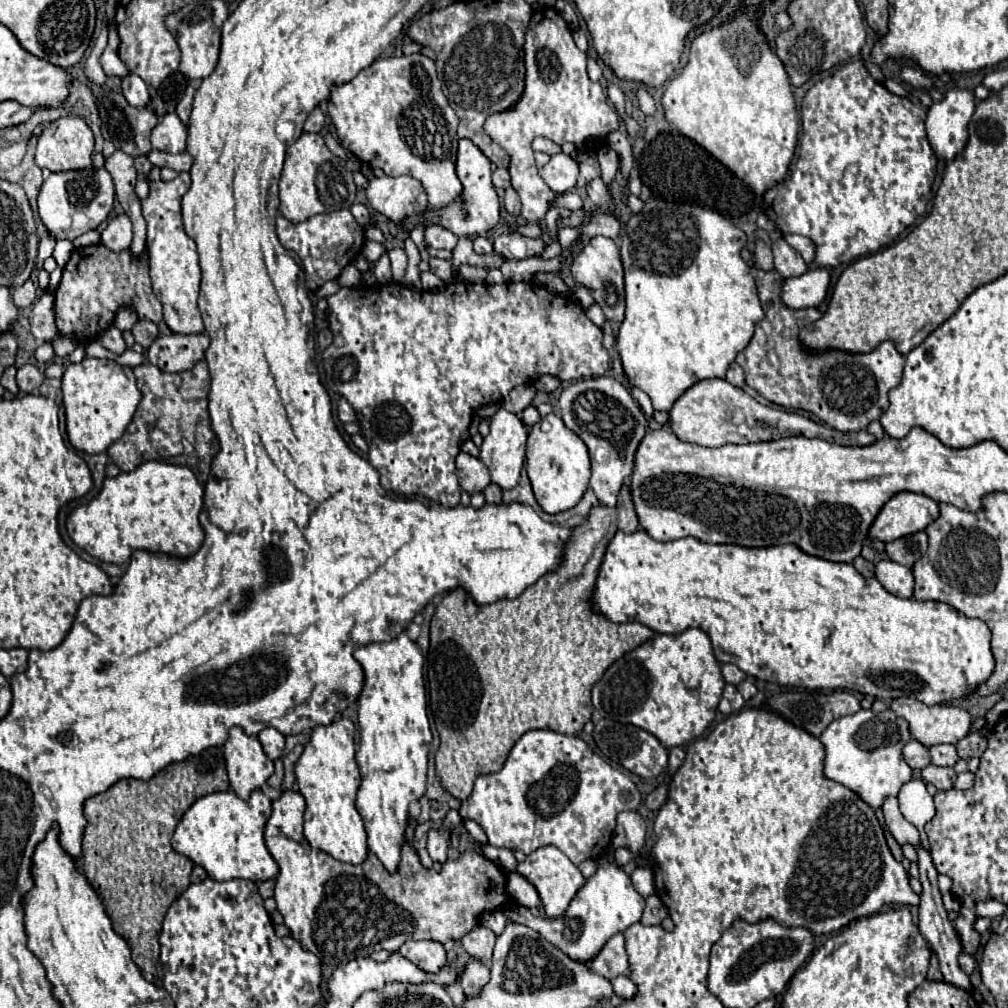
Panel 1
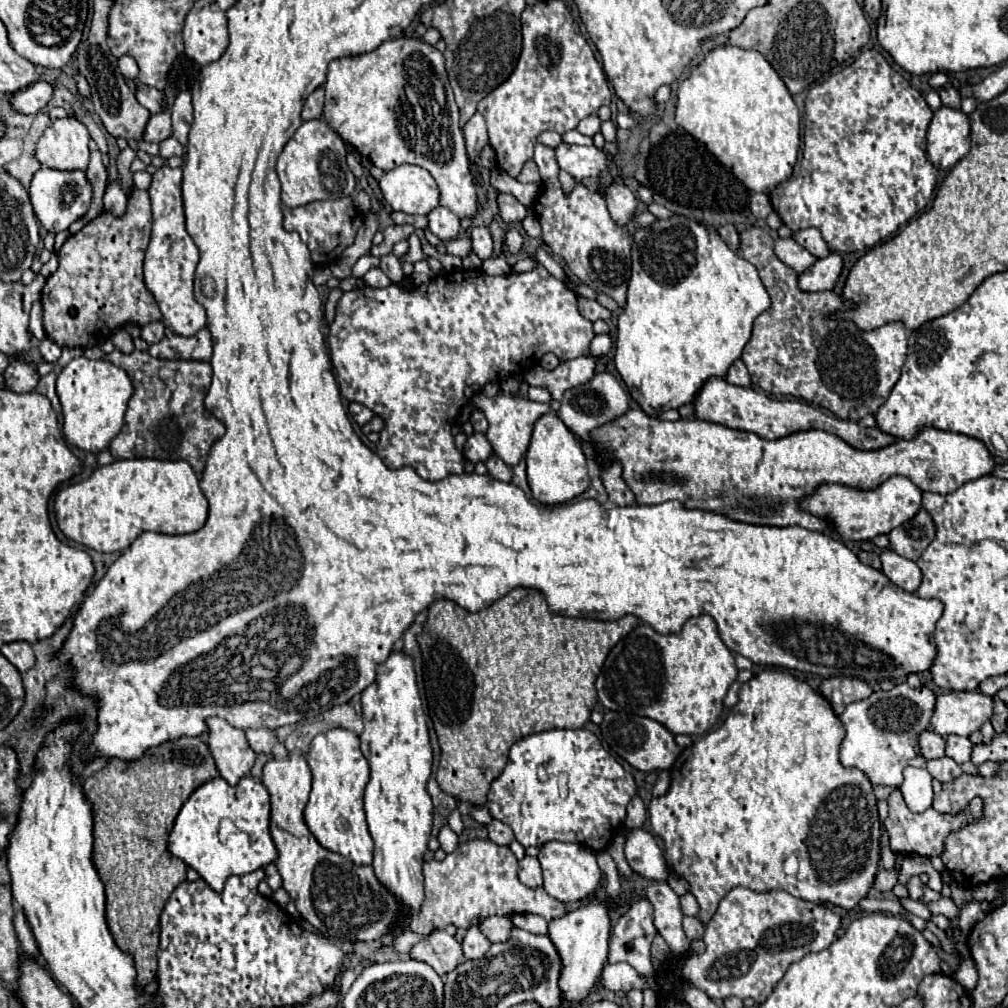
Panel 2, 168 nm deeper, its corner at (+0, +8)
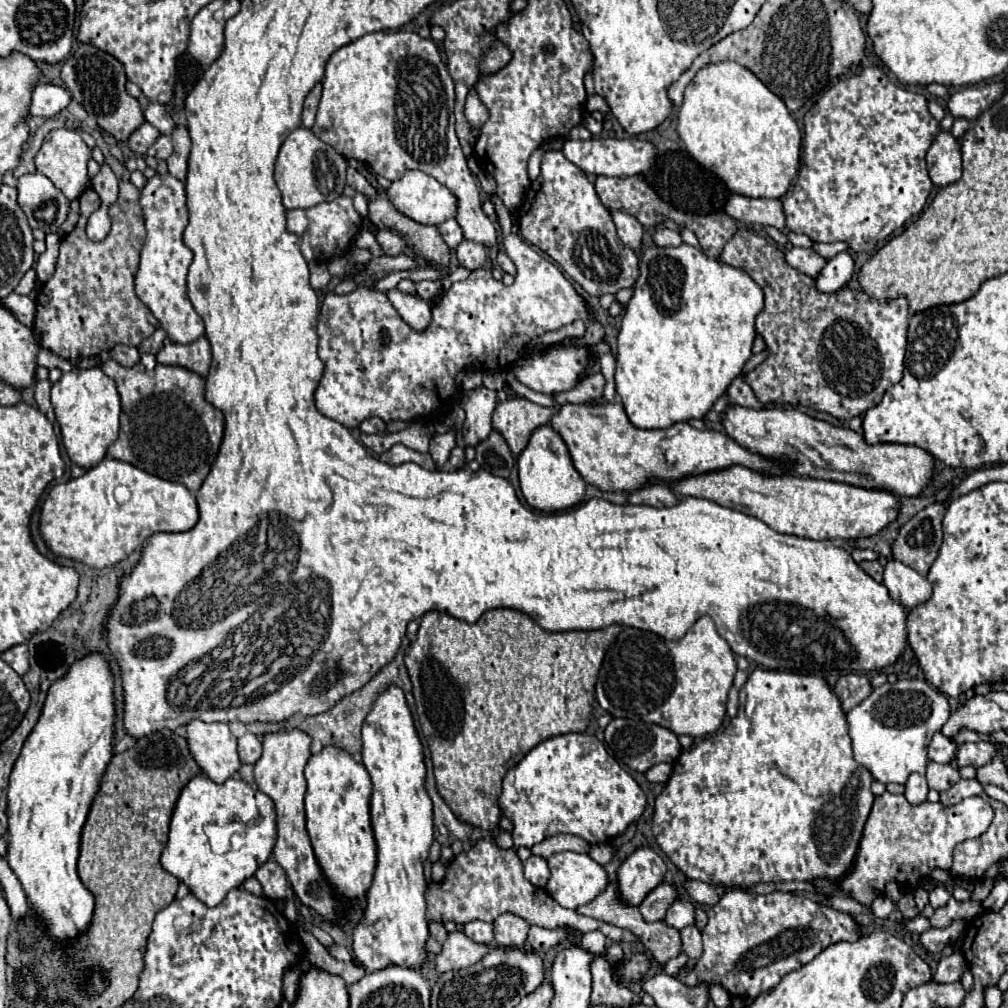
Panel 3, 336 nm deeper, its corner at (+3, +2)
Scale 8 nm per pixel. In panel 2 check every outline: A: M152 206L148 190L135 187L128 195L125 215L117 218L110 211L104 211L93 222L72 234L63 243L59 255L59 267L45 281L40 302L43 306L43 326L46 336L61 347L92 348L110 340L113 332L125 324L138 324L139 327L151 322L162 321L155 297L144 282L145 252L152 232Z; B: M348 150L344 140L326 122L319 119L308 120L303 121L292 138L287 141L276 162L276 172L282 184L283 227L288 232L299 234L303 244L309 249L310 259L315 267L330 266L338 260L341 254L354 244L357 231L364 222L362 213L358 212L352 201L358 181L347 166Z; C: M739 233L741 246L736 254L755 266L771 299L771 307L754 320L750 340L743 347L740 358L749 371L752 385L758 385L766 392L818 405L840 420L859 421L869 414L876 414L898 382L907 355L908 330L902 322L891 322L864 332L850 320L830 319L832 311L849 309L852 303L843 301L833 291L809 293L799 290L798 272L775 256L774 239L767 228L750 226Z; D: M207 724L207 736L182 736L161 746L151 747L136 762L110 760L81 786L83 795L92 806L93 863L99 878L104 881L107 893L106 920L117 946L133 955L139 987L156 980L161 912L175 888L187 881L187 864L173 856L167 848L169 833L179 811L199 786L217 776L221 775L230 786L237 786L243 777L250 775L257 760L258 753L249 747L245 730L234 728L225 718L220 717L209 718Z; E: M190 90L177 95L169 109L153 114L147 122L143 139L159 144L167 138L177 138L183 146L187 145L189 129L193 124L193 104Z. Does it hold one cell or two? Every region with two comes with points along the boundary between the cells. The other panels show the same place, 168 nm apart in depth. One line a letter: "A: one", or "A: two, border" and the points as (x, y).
A: one
B: two, border (351, 197), (346, 195), (337, 199), (310, 201), (296, 207), (282, 205)
C: one
D: two, border (207, 736), (205, 740), (219, 775)
E: two, border (168, 109), (171, 123), (173, 136)

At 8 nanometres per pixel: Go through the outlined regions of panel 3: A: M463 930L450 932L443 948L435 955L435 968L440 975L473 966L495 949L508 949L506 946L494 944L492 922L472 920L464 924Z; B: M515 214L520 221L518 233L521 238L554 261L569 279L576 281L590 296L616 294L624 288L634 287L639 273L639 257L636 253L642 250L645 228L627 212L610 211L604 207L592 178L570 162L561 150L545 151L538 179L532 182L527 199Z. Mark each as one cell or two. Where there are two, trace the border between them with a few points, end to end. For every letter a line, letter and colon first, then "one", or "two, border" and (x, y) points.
A: two, border (463, 931), (477, 942), (493, 944)
B: two, border (611, 211), (617, 236), (635, 253)

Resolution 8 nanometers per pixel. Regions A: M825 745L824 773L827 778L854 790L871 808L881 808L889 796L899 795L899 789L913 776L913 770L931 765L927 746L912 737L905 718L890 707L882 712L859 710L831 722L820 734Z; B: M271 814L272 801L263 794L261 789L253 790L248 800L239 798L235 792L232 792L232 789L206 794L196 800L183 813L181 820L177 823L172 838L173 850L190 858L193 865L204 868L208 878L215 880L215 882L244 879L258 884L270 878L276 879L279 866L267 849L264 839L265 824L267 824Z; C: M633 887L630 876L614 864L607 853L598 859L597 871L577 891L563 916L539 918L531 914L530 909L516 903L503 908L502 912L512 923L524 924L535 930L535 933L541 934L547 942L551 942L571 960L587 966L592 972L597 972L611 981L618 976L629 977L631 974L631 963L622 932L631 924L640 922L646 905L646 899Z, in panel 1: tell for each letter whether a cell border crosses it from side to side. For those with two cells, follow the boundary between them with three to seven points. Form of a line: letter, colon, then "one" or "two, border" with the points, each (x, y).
A: two, border (911, 736), (902, 748), (901, 753), (904, 761), (912, 770)
B: one
C: two, border (621, 933), (619, 931), (615, 933), (587, 965)

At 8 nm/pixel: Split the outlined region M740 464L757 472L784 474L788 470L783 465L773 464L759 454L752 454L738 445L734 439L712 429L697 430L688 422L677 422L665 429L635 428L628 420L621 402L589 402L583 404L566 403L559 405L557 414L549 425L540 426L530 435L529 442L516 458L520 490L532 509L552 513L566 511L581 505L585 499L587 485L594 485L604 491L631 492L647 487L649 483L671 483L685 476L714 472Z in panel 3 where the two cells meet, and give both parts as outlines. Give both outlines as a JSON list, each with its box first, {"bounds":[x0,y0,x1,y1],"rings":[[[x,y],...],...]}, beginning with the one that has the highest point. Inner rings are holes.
[{"bounds":[549,402,788,492],"rings":[[[589,402],[583,404],[566,403],[559,405],[557,414],[552,416],[549,425],[554,429],[568,447],[574,467],[582,475],[587,485],[594,485],[604,491],[631,492],[647,487],[649,483],[671,483],[685,476],[700,475],[704,472],[714,472],[740,464],[753,468],[757,472],[769,474],[784,474],[788,470],[783,465],[773,464],[759,454],[752,454],[738,445],[734,439],[712,429],[697,430],[688,422],[677,422],[665,429],[635,428],[628,420],[621,402]]]},{"bounds":[516,425,587,513],"rings":[[[550,425],[540,426],[534,430],[526,448],[517,456],[516,466],[520,490],[532,509],[555,513],[577,507],[584,502],[587,482],[574,467],[564,440]]]}]

